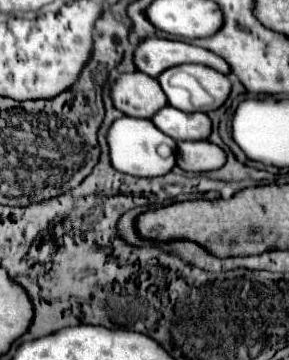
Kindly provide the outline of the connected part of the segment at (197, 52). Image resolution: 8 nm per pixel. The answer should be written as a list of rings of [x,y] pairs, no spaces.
[[[158,37],[144,39],[138,45],[134,53],[134,63],[138,71],[150,77],[156,77],[164,69],[184,65],[184,63],[200,63],[206,67],[214,67],[216,71],[224,75],[230,75],[230,65],[220,55],[204,47],[184,43],[184,41],[168,41],[168,39],[158,39]]]

